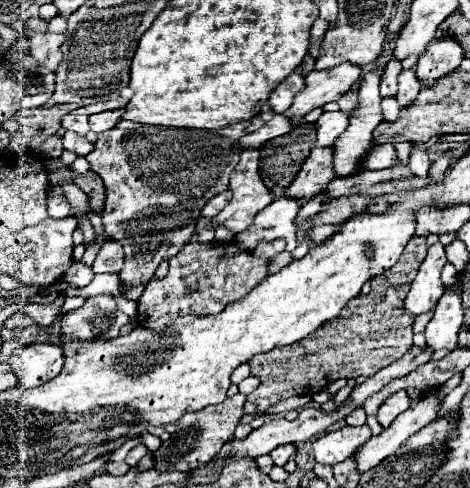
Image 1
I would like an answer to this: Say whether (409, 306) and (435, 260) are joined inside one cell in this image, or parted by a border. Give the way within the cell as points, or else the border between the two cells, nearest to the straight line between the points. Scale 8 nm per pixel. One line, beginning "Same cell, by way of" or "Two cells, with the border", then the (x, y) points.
Same cell, by way of (425, 286)

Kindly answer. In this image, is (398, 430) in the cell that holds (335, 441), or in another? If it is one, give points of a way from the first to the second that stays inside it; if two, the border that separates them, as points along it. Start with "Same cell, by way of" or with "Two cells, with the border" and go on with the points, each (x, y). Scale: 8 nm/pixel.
Two cells, with the border (352, 458), (352, 456), (357, 452), (357, 449), (360, 448), (361, 445), (364, 445), (365, 441), (368, 441), (372, 436)

